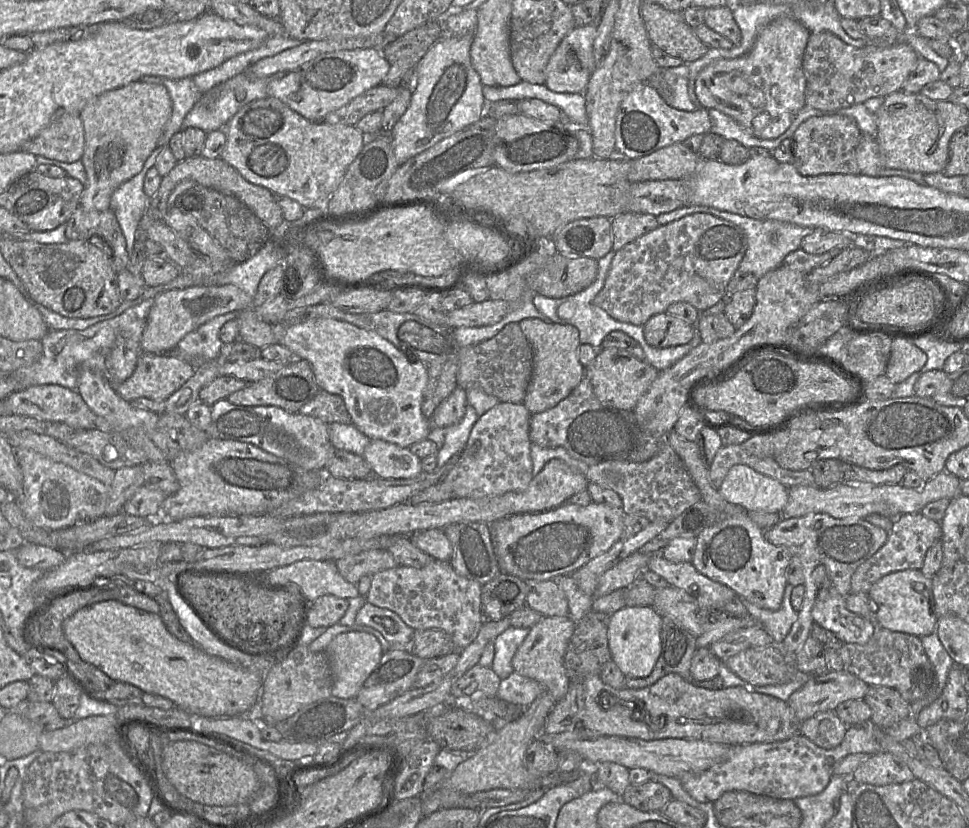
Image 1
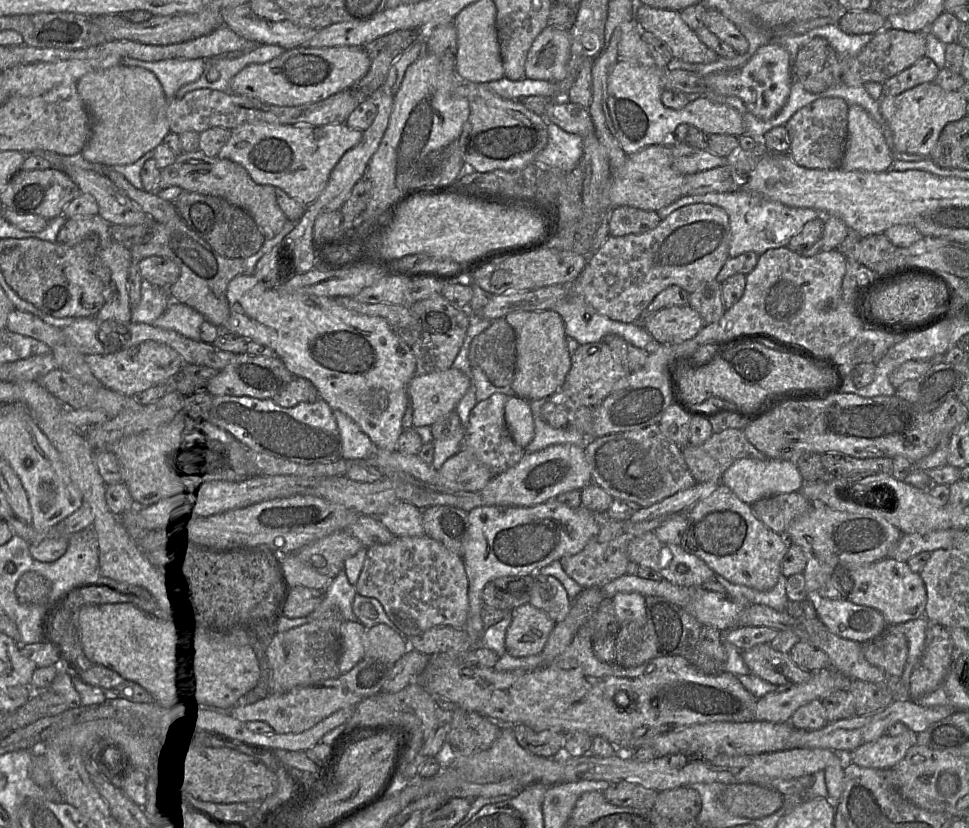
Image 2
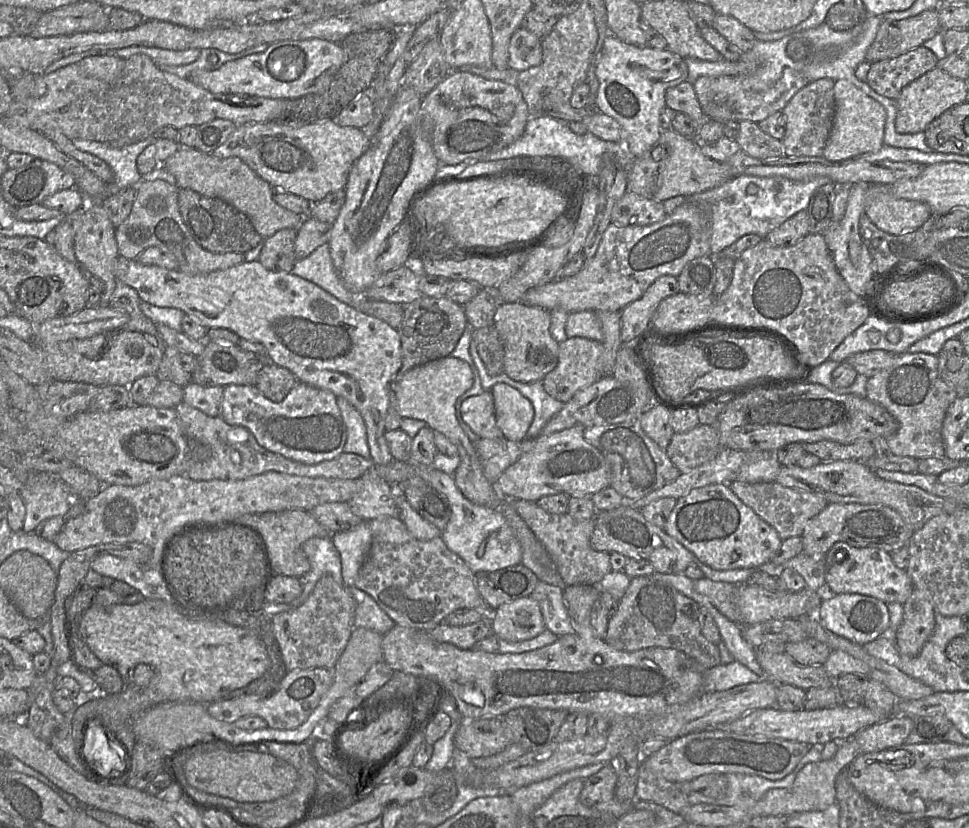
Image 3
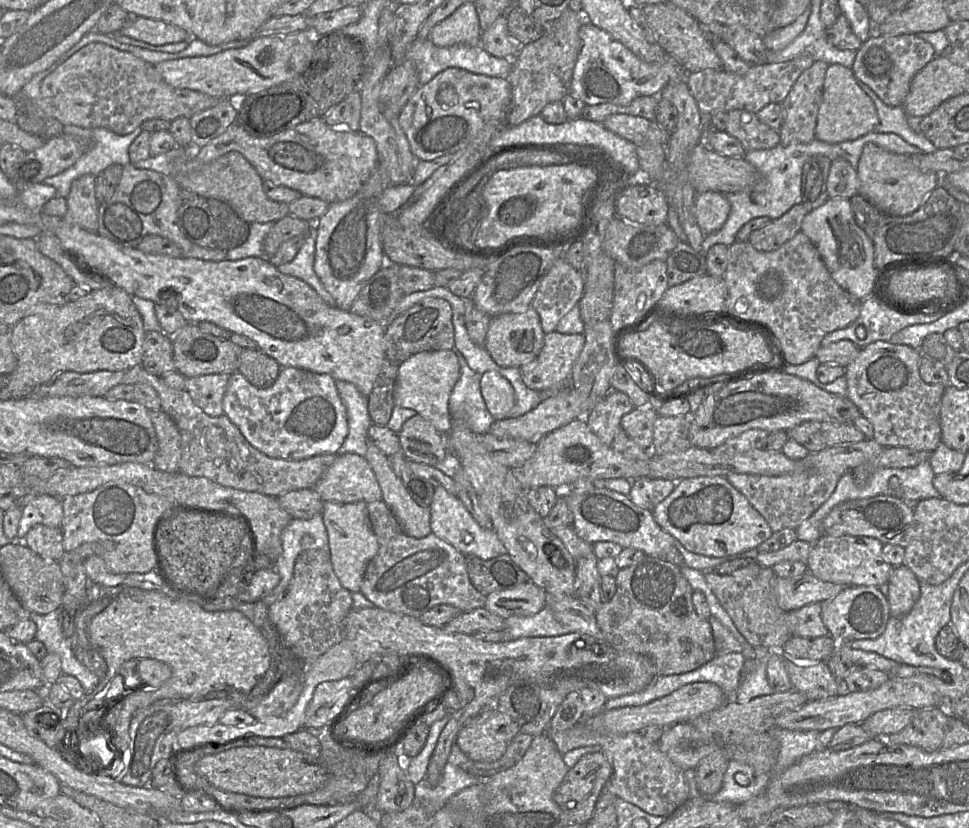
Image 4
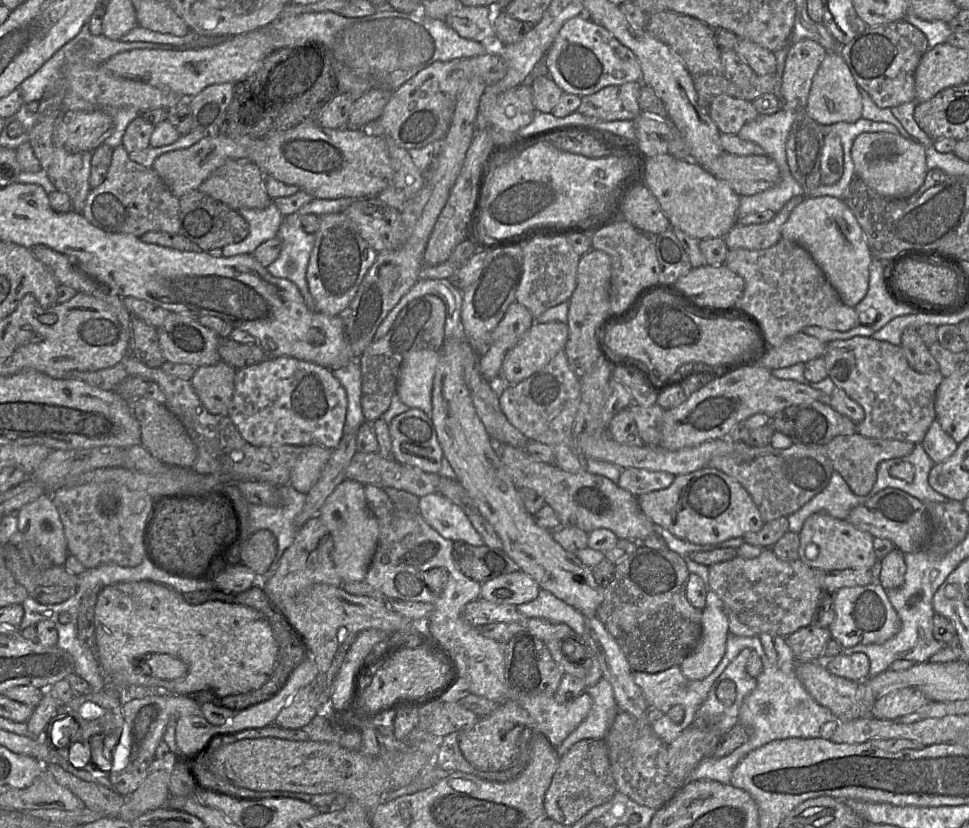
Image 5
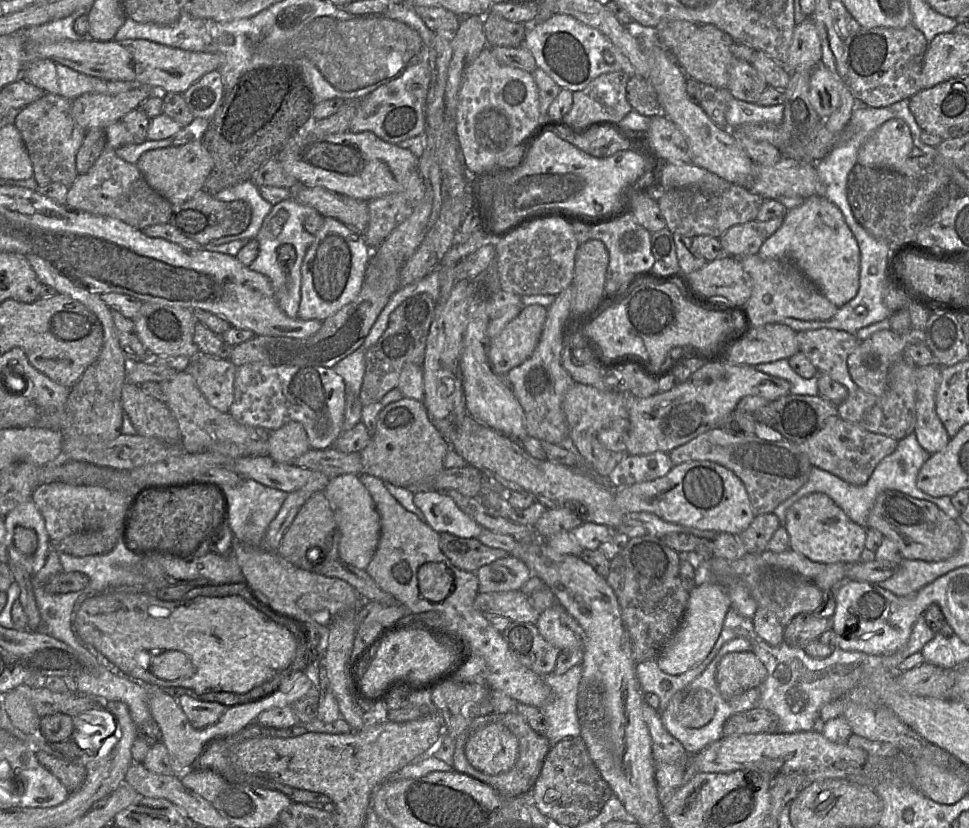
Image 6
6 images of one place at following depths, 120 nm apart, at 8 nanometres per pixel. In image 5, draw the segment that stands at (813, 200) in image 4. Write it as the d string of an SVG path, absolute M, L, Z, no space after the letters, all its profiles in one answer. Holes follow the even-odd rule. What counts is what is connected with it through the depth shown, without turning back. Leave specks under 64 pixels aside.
M806 108L794 110L794 121L786 141L786 157L793 177L804 189L805 197L821 184L823 145L823 125L812 119Z

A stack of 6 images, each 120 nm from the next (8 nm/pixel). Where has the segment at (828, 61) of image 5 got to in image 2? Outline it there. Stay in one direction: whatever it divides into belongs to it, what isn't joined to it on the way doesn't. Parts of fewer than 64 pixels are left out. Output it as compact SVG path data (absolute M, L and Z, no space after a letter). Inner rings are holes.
M859 105L848 106L848 135L840 168L845 171L889 170L894 155L878 123Z

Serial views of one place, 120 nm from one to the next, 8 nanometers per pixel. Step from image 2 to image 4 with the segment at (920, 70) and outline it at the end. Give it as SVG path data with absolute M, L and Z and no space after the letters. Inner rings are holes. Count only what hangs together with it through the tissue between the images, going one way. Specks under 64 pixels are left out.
M878 31L862 42L852 65L855 77L889 106L903 105L913 77L936 56L933 46L918 34L883 36Z

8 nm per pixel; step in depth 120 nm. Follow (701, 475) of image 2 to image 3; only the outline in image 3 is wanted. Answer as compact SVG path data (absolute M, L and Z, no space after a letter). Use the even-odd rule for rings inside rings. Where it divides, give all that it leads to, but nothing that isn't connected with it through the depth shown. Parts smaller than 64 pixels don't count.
M702 425L685 433L674 433L665 449L671 462L688 472L714 459L723 449L715 425Z

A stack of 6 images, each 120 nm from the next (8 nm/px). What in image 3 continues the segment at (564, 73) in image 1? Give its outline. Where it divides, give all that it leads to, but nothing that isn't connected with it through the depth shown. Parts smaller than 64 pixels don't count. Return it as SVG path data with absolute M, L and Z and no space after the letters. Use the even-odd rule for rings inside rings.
M519 28L509 44L509 68L515 72L527 70L542 62L542 39L529 31Z

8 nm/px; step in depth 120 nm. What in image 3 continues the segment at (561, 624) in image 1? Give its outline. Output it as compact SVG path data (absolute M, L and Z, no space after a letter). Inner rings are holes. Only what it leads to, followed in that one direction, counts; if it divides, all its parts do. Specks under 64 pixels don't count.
M530 596L502 604L493 612L493 631L498 639L522 642L546 629L540 606Z

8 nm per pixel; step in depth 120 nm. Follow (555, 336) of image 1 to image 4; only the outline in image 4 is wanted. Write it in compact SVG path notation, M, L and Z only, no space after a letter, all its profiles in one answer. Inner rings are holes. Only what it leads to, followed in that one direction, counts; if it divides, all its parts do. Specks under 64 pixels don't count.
M529 306L521 312L510 312L491 317L484 346L497 365L520 368L533 361L540 353L544 345L544 335L539 314Z

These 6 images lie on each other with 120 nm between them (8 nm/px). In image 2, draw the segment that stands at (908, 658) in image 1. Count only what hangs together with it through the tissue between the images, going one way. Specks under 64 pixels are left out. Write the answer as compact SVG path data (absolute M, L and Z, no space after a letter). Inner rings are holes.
M897 625L887 627L873 639L861 644L865 659L888 674L901 677L908 659L908 641Z

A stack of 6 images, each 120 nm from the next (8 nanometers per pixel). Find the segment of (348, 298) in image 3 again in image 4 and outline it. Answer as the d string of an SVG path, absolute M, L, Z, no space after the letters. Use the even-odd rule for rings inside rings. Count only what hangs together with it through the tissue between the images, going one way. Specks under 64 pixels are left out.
M312 230L306 235L305 241L295 258L291 262L277 266L277 269L285 275L305 278L304 282L309 284L329 306L336 307L333 296L325 289L314 271L315 251L316 239Z

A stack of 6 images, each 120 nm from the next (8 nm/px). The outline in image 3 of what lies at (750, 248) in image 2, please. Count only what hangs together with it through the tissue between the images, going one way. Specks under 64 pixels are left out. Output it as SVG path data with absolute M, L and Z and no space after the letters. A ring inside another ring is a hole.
M736 176L713 189L688 196L676 196L663 203L666 215L684 203L691 203L705 210L711 220L710 256L715 257L746 234L758 234L762 239L787 219L805 211L812 192L829 181L813 178L808 181L794 181L780 176L759 177Z

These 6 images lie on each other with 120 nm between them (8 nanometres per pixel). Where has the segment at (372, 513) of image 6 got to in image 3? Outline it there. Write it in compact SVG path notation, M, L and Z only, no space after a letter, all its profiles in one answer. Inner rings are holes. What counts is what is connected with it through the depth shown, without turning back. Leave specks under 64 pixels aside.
M362 520L349 530L334 532L330 539L340 556L343 581L351 588L371 548L369 521Z

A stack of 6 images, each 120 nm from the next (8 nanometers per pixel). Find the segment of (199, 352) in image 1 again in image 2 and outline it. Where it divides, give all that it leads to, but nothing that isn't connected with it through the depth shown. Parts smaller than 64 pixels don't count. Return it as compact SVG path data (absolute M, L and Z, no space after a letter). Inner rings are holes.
M171 301L154 324L176 331L187 338L200 340L200 328L205 320L199 311L177 301Z

